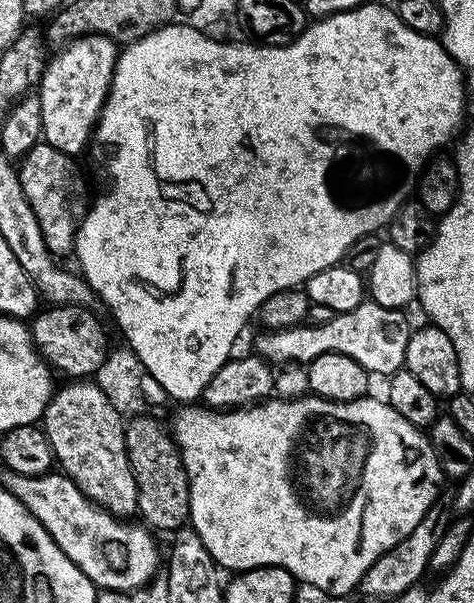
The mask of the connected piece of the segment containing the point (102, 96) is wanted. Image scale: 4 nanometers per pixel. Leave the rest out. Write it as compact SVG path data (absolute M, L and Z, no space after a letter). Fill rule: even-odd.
M83 35L58 48L50 56L43 76L37 84L37 94L41 101L41 125L43 139L53 149L72 157L88 150L99 114L107 100L111 88L111 78L115 63L119 60L120 44L104 35Z

